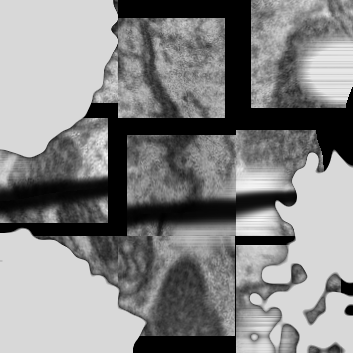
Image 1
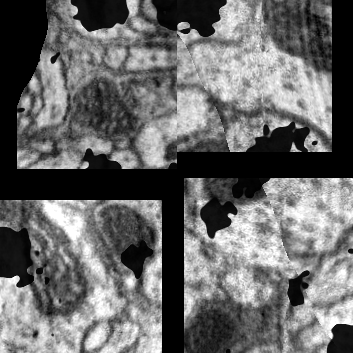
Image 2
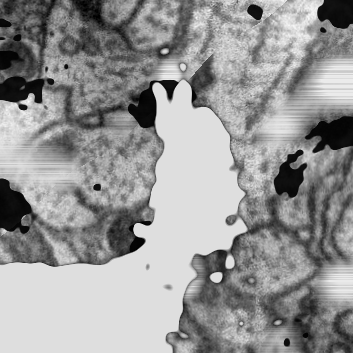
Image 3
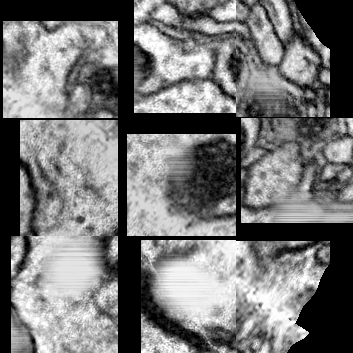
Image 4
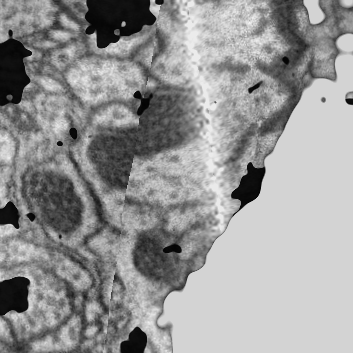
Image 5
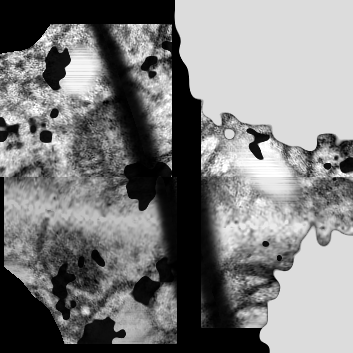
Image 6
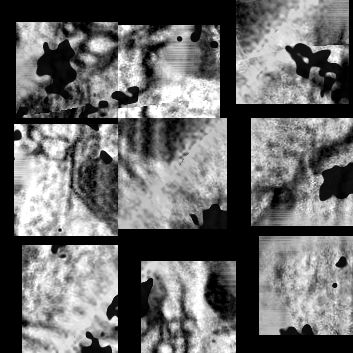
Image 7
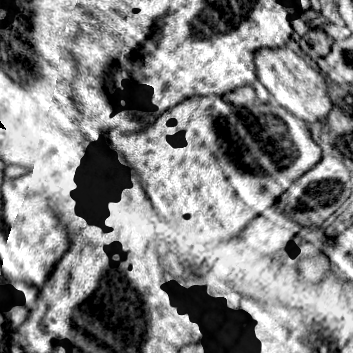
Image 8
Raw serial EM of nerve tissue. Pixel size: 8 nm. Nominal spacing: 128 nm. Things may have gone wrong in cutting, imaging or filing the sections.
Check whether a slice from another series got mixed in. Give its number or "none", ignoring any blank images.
6

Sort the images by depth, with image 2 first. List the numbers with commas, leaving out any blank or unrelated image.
2, 7, 5, 4, 8, 1, 3

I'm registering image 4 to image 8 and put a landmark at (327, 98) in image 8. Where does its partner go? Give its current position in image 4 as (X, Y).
(297, 138)

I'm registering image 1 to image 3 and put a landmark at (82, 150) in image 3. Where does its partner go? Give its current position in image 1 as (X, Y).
(68, 163)

